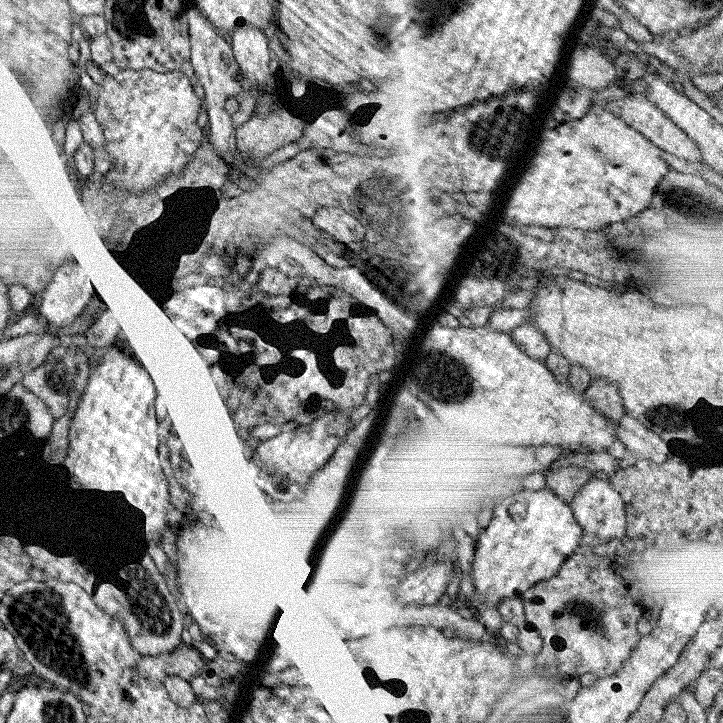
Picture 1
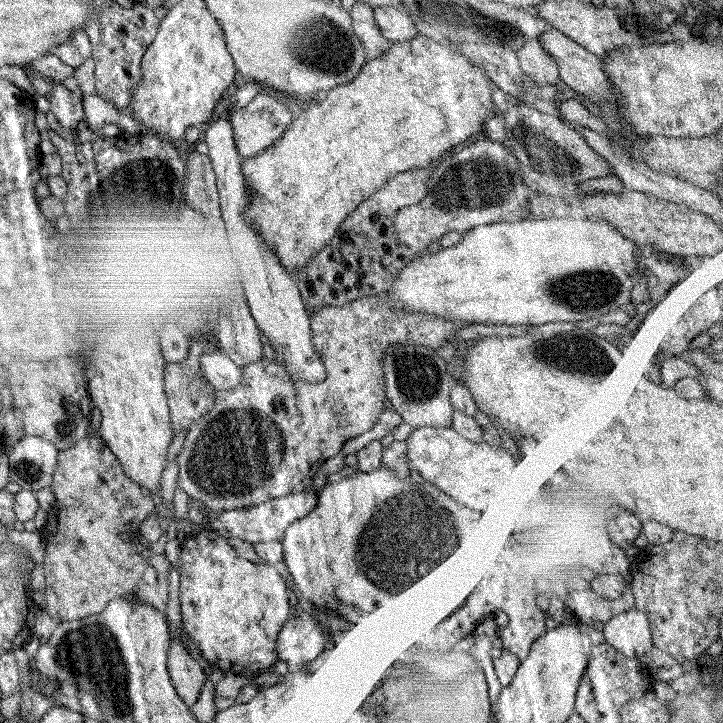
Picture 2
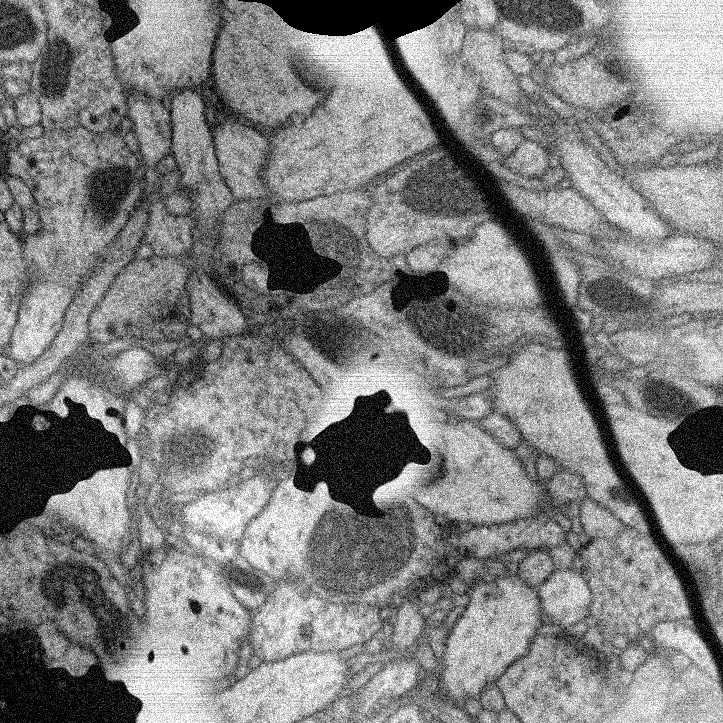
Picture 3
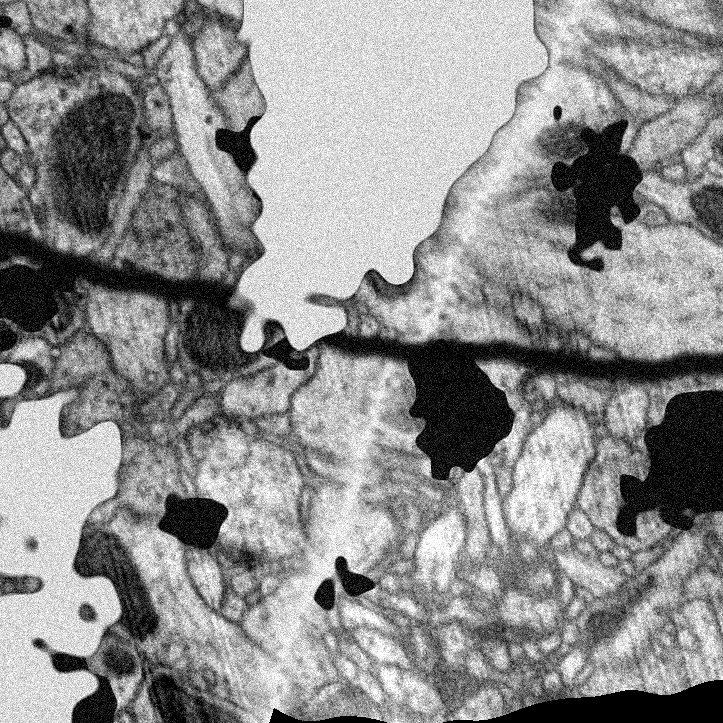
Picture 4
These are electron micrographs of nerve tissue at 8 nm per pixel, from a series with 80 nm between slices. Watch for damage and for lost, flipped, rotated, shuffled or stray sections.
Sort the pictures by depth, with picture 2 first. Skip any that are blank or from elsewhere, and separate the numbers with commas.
2, 4, 3, 1

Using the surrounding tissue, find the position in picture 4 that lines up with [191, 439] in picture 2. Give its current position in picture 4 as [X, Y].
[180, 319]

